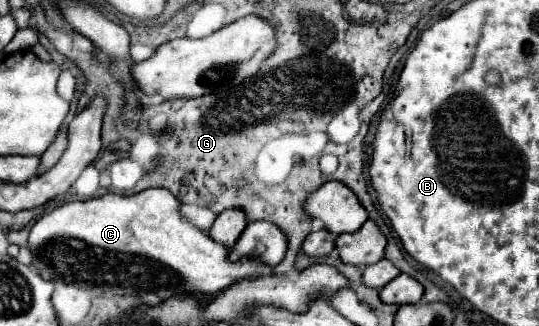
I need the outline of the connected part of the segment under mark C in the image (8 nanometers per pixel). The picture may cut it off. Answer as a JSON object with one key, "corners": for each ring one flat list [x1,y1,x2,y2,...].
{"corners":[[145,189,137,195,129,195,129,197,123,197,123,195,103,195,103,197,97,197,97,199,89,199,89,201,71,201,71,203,65,203,57,209,53,209,51,213,47,213,45,217,41,217,33,227,31,227,31,235,29,235,29,249,33,251,33,255,37,257,37,265,43,265,45,271,49,271,53,275,53,281,63,281,63,283,71,283,71,285,77,285,77,287,99,287,103,291,121,291,121,295,133,295,133,297,139,297,147,303,153,303,153,305,159,305,161,301,167,301,171,297,193,297,197,299,197,303,201,307,205,307,209,303,209,299,213,299,215,295,223,293,227,287,231,287,233,283,239,283,243,279,251,279,251,277,259,277,267,271,267,265,263,265,263,261,253,261,251,257,241,257,239,261,231,261,229,259,229,253,231,249,217,243,215,239,211,239,205,231,201,231,199,227,195,227,191,221,187,221,181,213,181,201,177,197,173,197,171,191,167,189]]}

